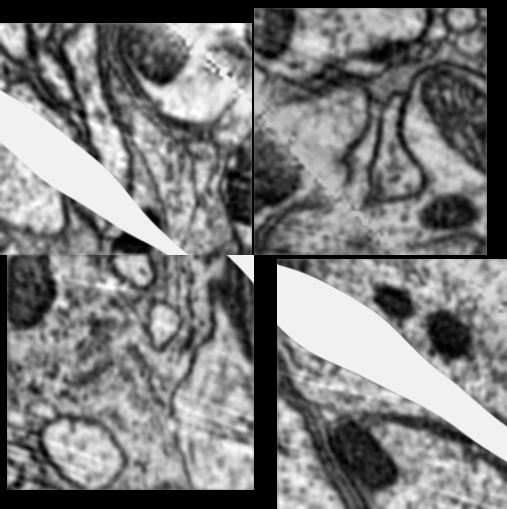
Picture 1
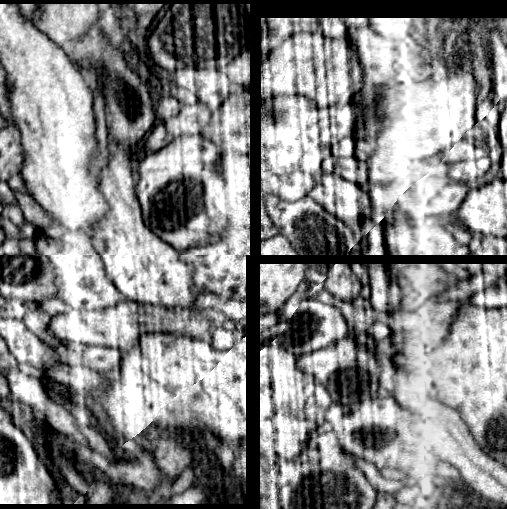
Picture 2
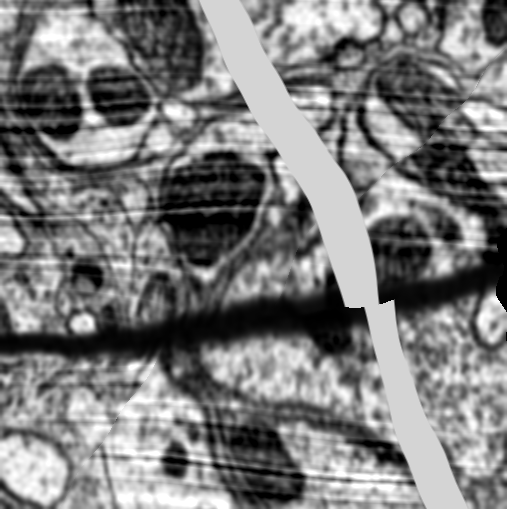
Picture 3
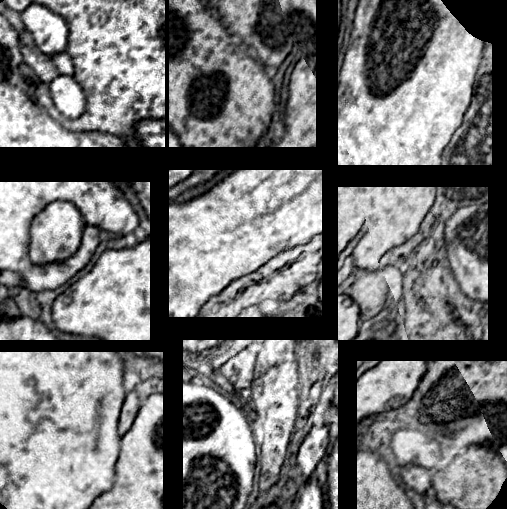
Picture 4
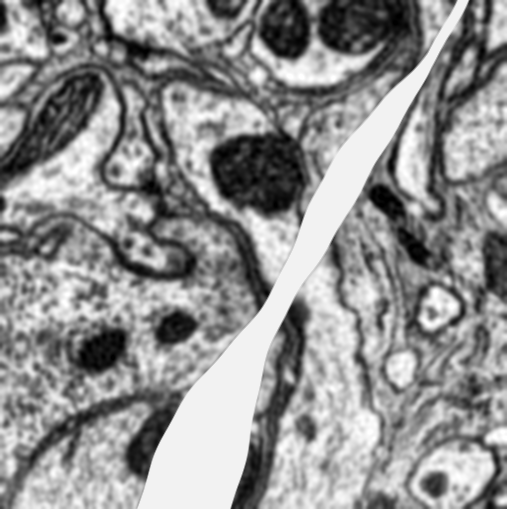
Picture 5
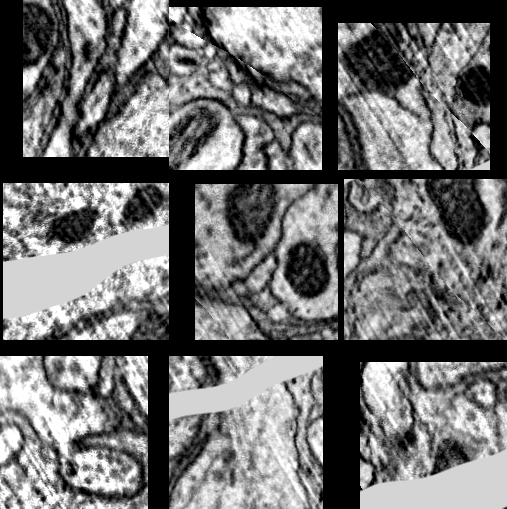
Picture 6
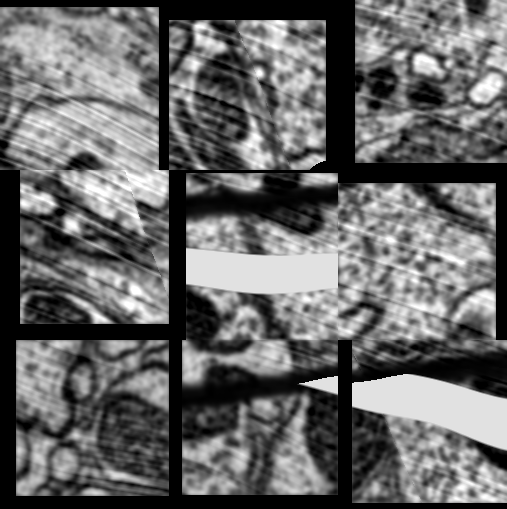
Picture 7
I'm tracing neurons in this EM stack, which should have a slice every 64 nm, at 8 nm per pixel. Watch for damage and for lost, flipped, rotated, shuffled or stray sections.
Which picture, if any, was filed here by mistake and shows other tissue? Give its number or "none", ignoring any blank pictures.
2

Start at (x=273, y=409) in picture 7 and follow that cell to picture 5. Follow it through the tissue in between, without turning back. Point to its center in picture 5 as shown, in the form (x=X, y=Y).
(x=232, y=50)

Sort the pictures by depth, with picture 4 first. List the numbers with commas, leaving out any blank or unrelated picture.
4, 6, 5, 1, 3, 7

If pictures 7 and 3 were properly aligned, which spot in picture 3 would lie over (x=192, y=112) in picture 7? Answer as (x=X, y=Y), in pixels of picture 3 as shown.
(x=402, y=211)

